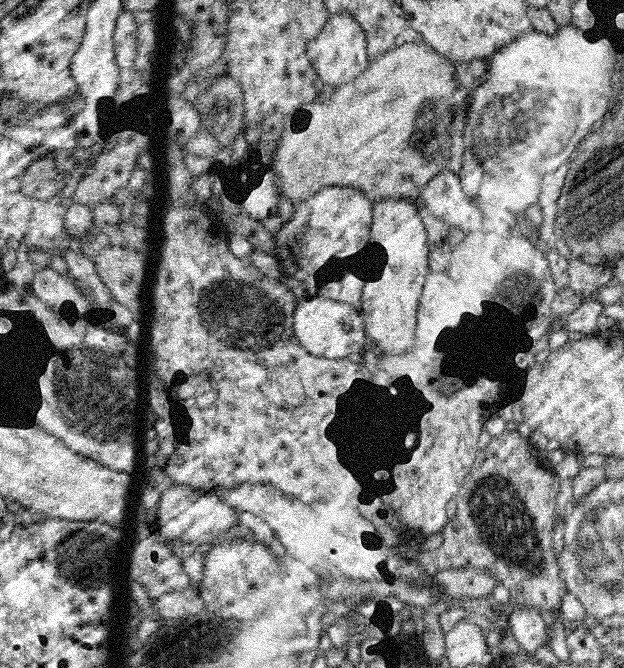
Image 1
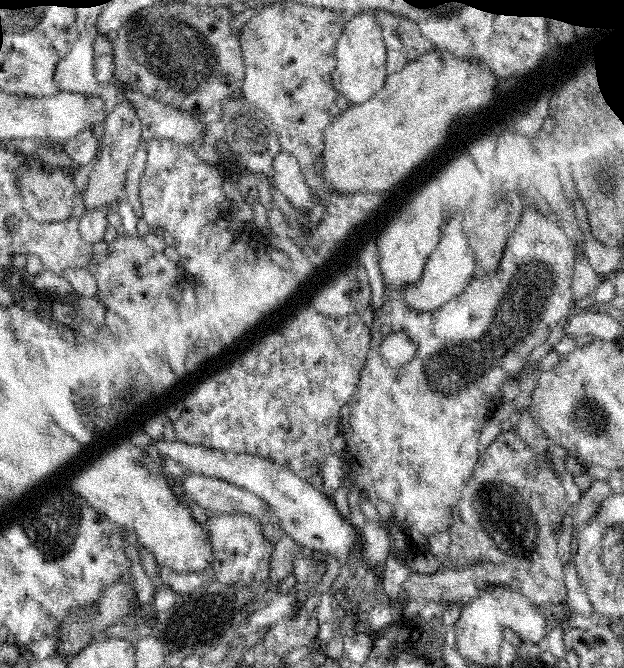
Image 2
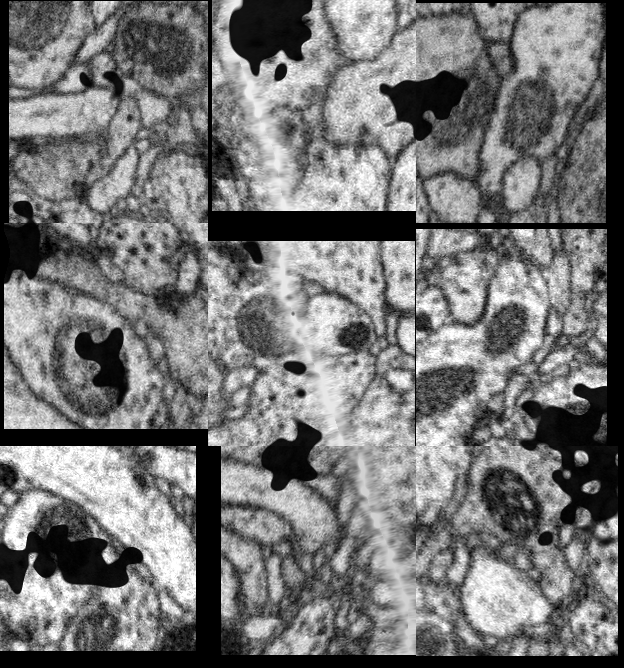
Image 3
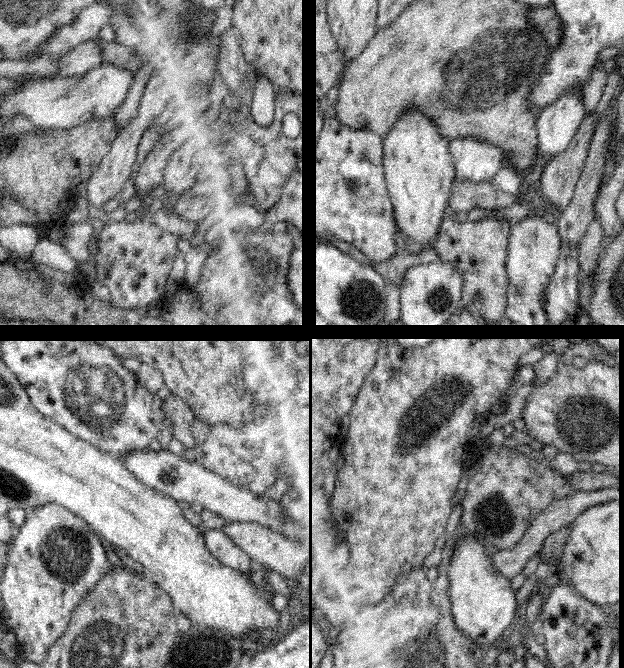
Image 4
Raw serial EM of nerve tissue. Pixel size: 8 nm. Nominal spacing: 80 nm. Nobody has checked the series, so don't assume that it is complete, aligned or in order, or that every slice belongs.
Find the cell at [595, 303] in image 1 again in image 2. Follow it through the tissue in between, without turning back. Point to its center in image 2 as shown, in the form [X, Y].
[598, 324]

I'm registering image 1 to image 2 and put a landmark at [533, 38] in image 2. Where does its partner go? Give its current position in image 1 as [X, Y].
[508, 23]

